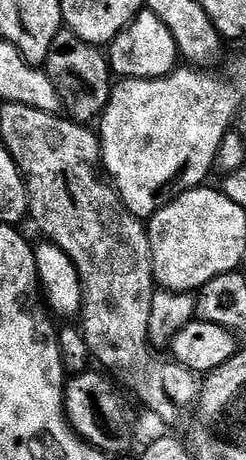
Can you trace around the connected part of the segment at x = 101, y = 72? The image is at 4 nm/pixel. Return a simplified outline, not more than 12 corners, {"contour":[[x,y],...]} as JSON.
{"contour":[[64,34],[46,77],[73,122],[92,124],[114,85],[105,51]]}

